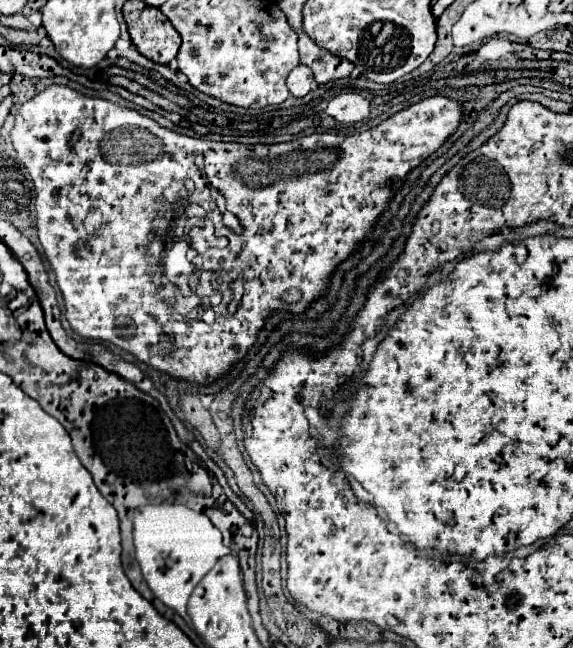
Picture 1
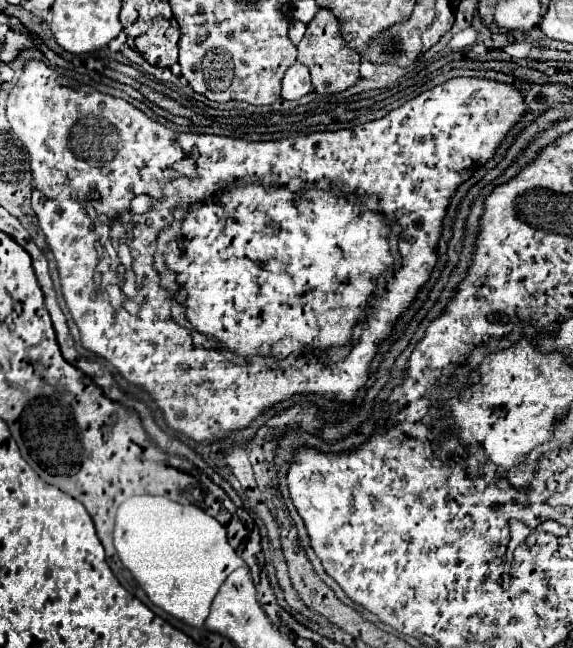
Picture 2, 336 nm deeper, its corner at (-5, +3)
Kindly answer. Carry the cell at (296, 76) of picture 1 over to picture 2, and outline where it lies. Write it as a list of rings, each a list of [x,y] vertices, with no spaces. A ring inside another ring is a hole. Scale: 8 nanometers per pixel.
[[[295,62],[295,64],[285,72],[281,98],[285,98],[285,100],[299,100],[299,98],[303,98],[303,96],[309,94],[309,92],[313,92],[309,70],[307,70],[303,64]]]

